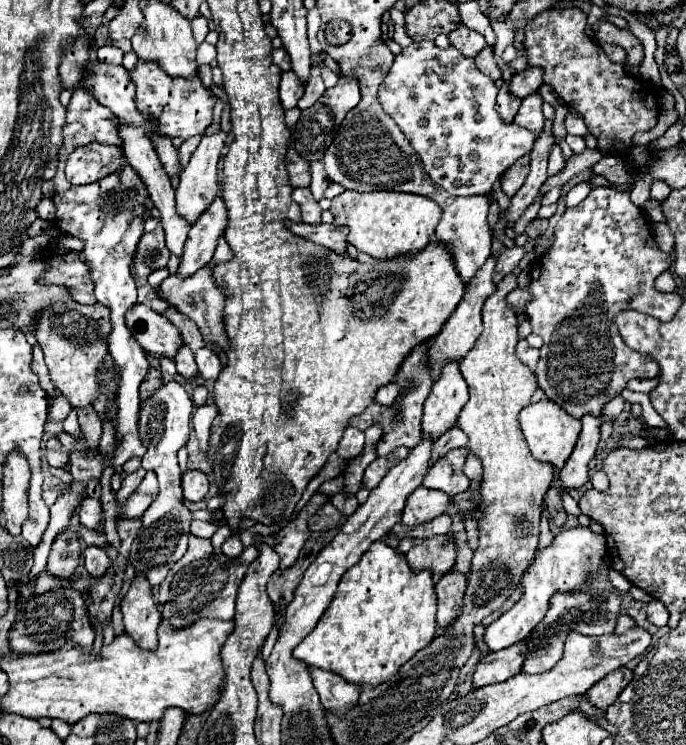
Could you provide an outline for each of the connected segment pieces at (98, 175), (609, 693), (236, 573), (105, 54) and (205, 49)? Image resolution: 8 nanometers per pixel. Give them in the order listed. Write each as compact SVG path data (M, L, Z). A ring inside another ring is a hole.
M91 143L73 151L73 157L69 157L67 161L65 173L69 183L89 185L107 177L109 173L115 173L123 165L127 165L127 159L121 147Z
M627 667L613 671L609 677L601 679L597 685L593 685L593 689L589 689L589 693L587 693L589 703L593 707L597 707L599 711L607 711L607 707L613 705L615 699L619 697L619 693L629 685L631 677L633 677L633 673Z
M255 545L247 547L237 559L227 559L225 555L211 555L205 561L195 561L189 567L183 567L179 573L175 573L175 579L171 583L169 599L163 607L163 617L171 621L175 627L191 625L197 619L211 617L211 619L231 619L235 615L235 599L237 589L245 577L247 567L259 557L259 549Z
M103 45L97 49L97 59L105 63L113 63L113 65L119 65L123 61L123 55L125 53L115 45Z
M203 41L203 43L199 45L199 49L197 49L197 63L199 63L199 65L209 65L209 63L213 63L213 61L215 61L215 47L213 47L211 43Z

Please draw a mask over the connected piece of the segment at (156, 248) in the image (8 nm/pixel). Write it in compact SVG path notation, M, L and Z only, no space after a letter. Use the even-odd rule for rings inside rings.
M161 223L151 233L145 233L139 241L137 255L135 255L135 273L141 279L147 279L155 269L161 269L169 261L169 249L165 247L165 237Z

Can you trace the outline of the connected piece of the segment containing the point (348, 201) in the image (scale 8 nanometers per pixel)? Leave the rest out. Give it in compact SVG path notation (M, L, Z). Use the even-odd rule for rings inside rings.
M345 191L333 199L331 213L335 215L335 225L349 229L347 241L373 259L393 259L405 253L419 253L429 243L429 237L435 233L435 225L441 219L441 207L429 197L397 191Z

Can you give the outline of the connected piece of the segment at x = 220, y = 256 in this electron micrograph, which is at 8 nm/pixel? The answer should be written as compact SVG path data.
M221 237L221 239L219 239L219 245L217 245L217 251L215 251L213 261L215 261L215 263L223 263L223 261L229 261L231 257L233 257L233 253L231 253L231 249L229 249L229 245L227 245L225 237Z

